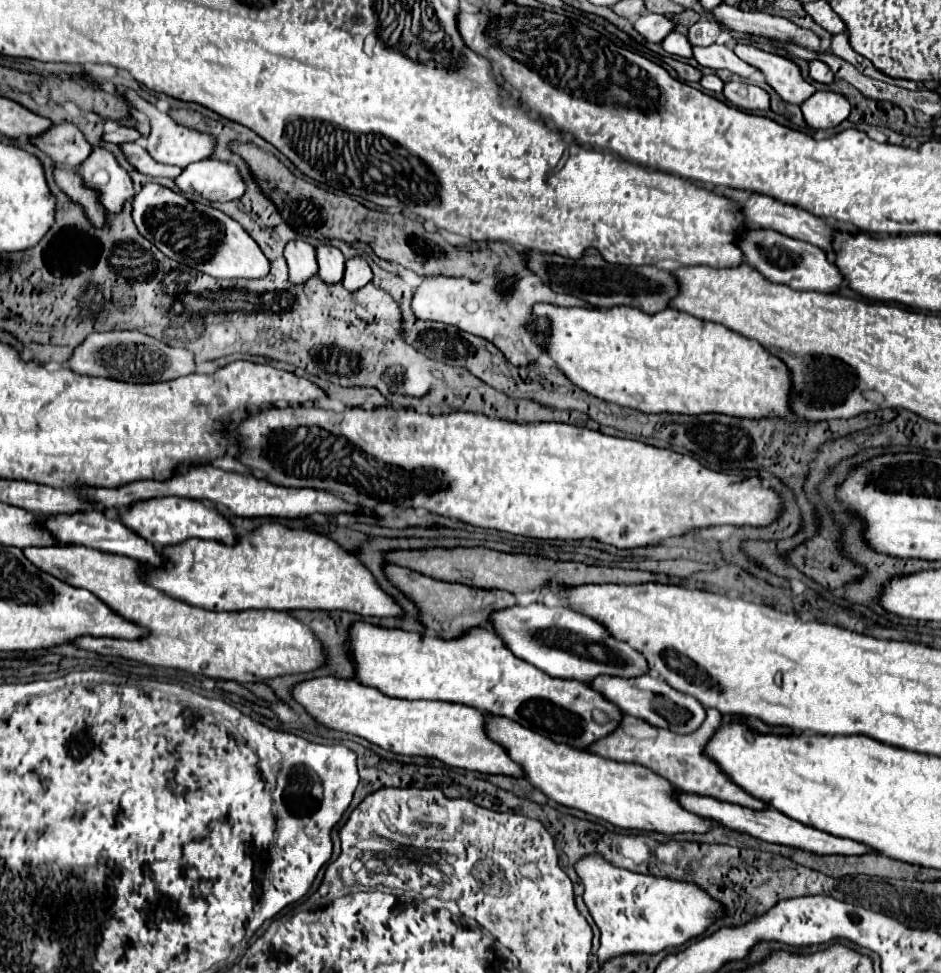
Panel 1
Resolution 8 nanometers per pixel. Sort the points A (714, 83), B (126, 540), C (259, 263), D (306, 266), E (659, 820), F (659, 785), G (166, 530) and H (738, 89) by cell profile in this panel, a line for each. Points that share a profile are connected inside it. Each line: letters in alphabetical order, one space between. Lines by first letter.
A
B
C
D
E F
G
H

